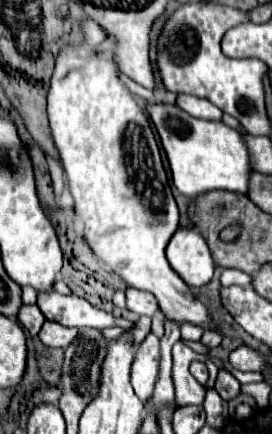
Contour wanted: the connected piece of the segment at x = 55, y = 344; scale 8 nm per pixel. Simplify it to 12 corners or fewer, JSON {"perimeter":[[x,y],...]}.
{"perimeter":[[44,322],[38,338],[48,348],[66,348],[76,328]]}

